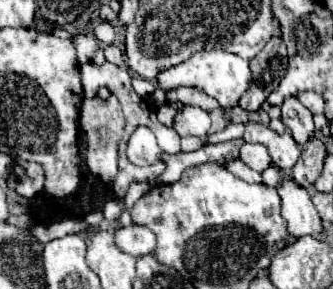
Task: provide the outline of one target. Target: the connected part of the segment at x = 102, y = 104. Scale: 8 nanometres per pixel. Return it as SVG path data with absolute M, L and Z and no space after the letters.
M110 95L108 99L84 99L82 109L80 109L80 123L86 131L86 153L84 153L84 161L88 165L88 169L98 175L102 181L112 183L112 179L116 177L118 171L118 143L124 135L124 113L120 109L120 103L114 95Z

